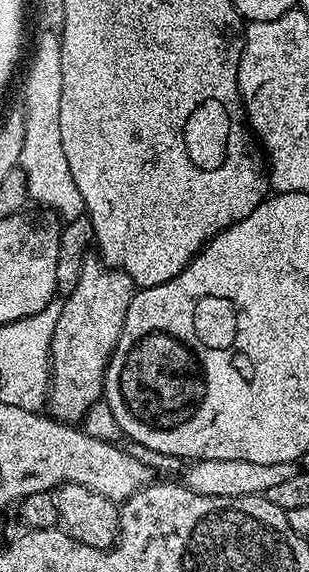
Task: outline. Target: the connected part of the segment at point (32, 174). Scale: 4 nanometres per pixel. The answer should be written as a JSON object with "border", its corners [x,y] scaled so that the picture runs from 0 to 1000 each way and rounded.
{"border":[[[142,59],[120,63],[113,70],[113,98],[129,112],[126,119],[113,112],[100,112],[87,119],[87,135],[74,140],[74,184],[68,184],[71,194],[81,198],[81,255],[68,255],[68,276],[61,278],[61,292],[74,294],[81,301],[81,311],[87,313],[91,339],[97,348],[117,357],[142,357],[152,364],[168,364],[184,376],[194,378],[188,383],[194,386],[214,388],[223,385],[246,385],[275,376],[275,365],[269,360],[269,348],[262,346],[262,332],[249,332],[249,318],[236,318],[236,304],[223,304],[223,281],[210,276],[210,255],[197,255],[197,79],[181,80],[178,72],[184,68],[178,63],[152,63]]]}

